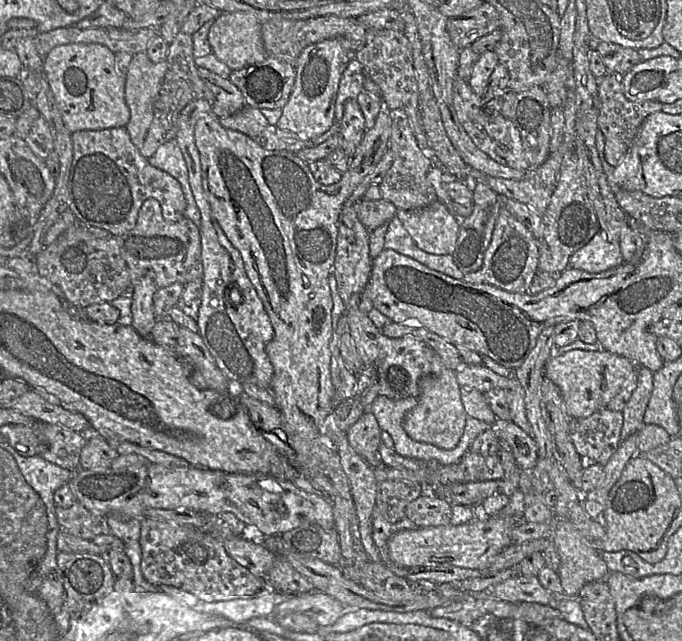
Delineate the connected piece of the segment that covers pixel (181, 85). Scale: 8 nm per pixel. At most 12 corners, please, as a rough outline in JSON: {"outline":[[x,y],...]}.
{"outline":[[191,35],[169,44],[167,71],[140,153],[174,140],[190,102],[213,93],[198,73]]}

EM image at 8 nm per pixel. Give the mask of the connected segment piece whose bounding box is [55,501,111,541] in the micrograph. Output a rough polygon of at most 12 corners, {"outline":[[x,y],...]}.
{"outline":[[78,501],[56,506],[61,529],[91,541],[111,534],[105,517]]}

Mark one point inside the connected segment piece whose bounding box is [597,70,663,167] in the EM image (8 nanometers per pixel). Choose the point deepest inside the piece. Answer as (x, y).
(619, 120)

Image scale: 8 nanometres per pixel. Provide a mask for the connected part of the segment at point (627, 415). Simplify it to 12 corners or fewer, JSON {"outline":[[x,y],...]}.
{"outline":[[638,371],[637,387],[622,411],[621,441],[645,425],[653,374]]}

